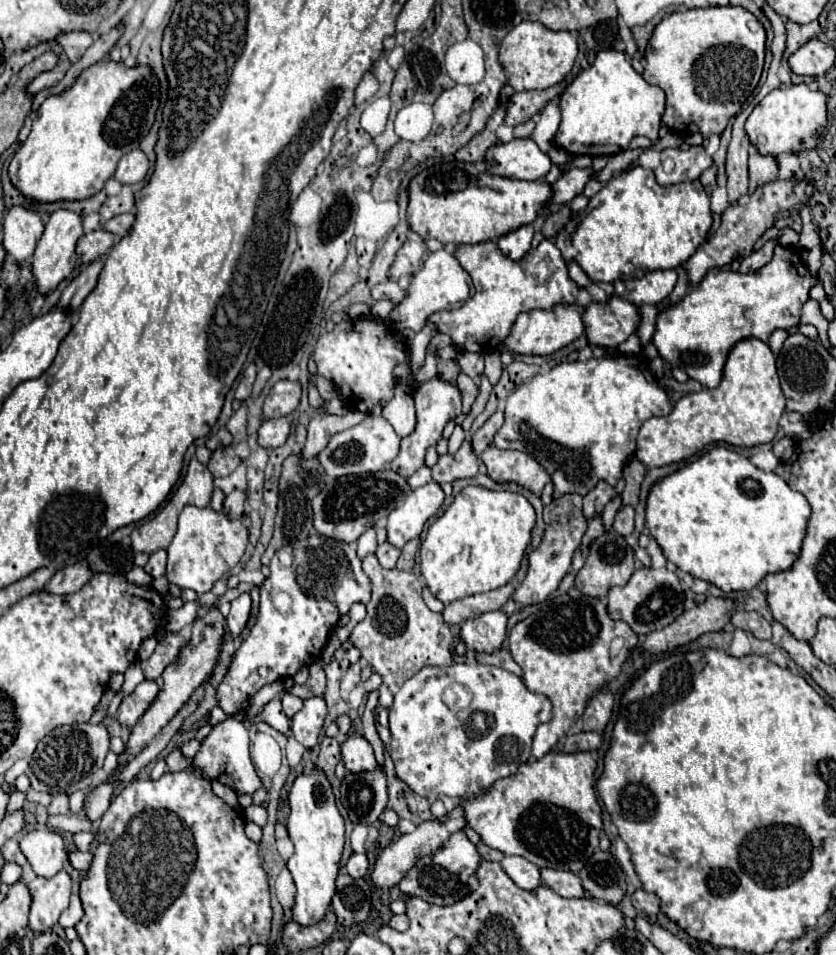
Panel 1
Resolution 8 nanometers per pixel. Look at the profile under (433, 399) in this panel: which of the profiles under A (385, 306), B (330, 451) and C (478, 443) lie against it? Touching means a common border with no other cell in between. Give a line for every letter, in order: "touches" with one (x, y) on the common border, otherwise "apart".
A: apart
B: touches (397, 453)
C: apart

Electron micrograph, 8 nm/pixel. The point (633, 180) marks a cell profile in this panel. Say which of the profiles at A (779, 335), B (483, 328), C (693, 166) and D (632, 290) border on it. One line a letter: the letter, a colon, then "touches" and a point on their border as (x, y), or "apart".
A: apart
B: touches (560, 251)
C: touches (671, 184)
D: touches (643, 274)

